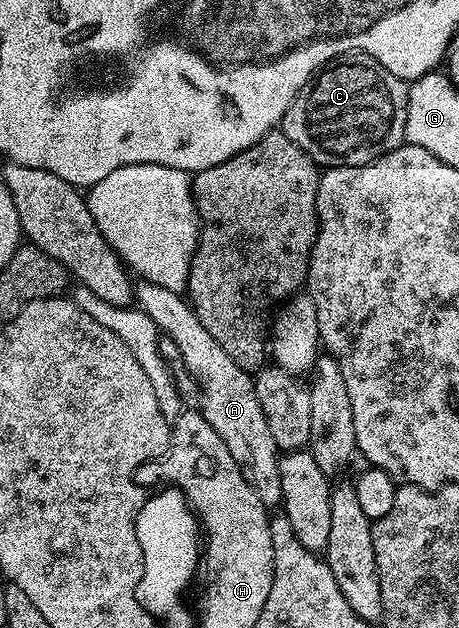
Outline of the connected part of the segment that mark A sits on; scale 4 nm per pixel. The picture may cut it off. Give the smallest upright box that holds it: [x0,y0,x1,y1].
[133,280,283,508]

